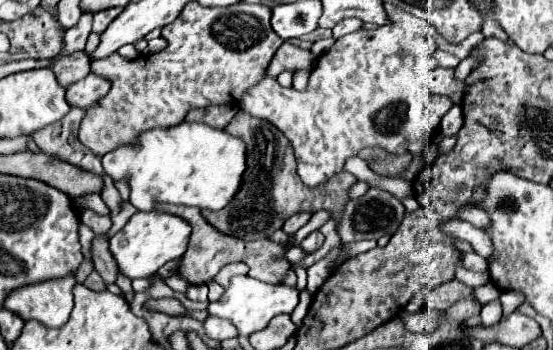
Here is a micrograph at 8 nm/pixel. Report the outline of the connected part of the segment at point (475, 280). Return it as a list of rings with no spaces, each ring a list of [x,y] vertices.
[[[458,251],[458,267],[456,267],[456,277],[462,281],[462,283],[466,283],[466,285],[472,285],[472,287],[480,287],[480,285],[484,285],[486,281],[488,281],[488,277],[486,275],[480,275],[480,273],[474,273],[474,271],[468,271],[466,267],[464,267],[464,253],[462,251]]]

